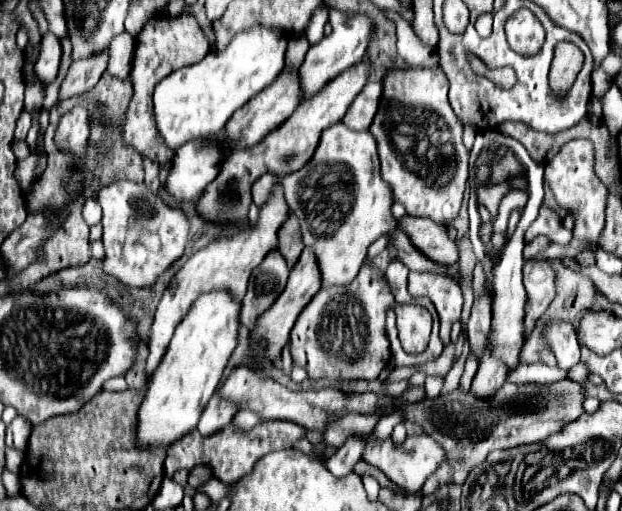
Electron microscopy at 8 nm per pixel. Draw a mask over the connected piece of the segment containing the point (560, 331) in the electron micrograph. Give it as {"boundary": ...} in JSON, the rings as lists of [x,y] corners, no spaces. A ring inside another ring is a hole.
{"boundary":[[[551,322],[545,328],[543,338],[553,348],[559,368],[569,370],[579,362],[579,358],[581,358],[579,344],[577,344],[577,338],[575,338],[575,330],[573,330],[573,326],[569,322],[563,322],[563,324]]]}

